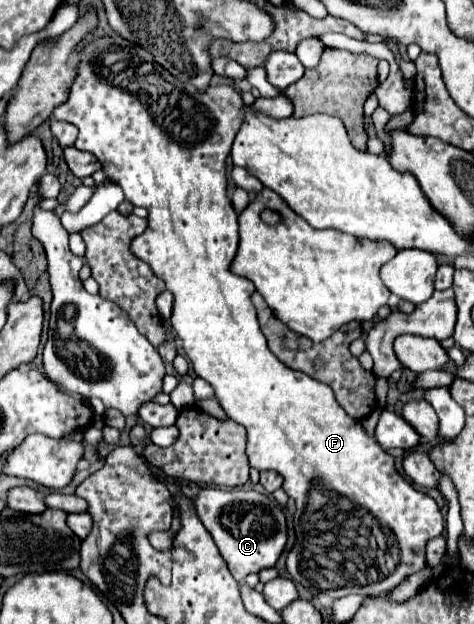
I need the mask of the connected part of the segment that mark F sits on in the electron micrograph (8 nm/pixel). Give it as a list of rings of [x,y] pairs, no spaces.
[[[117,35],[115,37],[103,37],[103,39],[97,39],[97,41],[89,43],[89,45],[85,45],[83,59],[81,59],[77,71],[79,71],[79,75],[77,75],[73,87],[71,87],[69,101],[59,105],[53,111],[53,117],[57,121],[73,123],[79,129],[79,137],[75,141],[75,147],[79,151],[93,153],[99,159],[107,179],[117,183],[123,189],[125,199],[131,201],[133,205],[145,207],[149,211],[149,215],[147,215],[147,229],[139,237],[135,237],[131,241],[131,253],[137,259],[145,261],[153,269],[153,273],[159,279],[165,281],[167,291],[173,293],[175,301],[173,301],[173,313],[171,313],[171,327],[175,331],[175,337],[181,341],[187,357],[191,359],[197,377],[201,377],[207,383],[211,383],[211,387],[215,391],[215,397],[221,403],[221,407],[227,413],[227,417],[237,421],[237,423],[241,423],[247,429],[247,457],[249,457],[249,465],[255,467],[257,471],[265,471],[265,469],[277,471],[283,477],[285,493],[297,501],[297,511],[293,515],[295,545],[287,553],[287,563],[285,563],[287,573],[291,575],[291,579],[295,583],[303,585],[311,595],[319,595],[319,591],[321,591],[323,595],[329,595],[331,599],[339,599],[339,597],[345,597],[345,595],[351,595],[351,593],[361,593],[361,595],[375,597],[379,593],[391,591],[407,575],[417,573],[417,571],[421,571],[425,567],[425,545],[433,537],[433,533],[437,533],[437,537],[443,533],[445,521],[443,521],[443,515],[441,515],[435,499],[429,497],[423,491],[417,491],[409,481],[405,481],[397,473],[397,469],[393,465],[393,457],[387,451],[383,451],[381,445],[375,439],[367,437],[367,433],[361,427],[361,421],[355,421],[353,417],[349,417],[339,407],[339,403],[335,401],[331,389],[325,383],[319,383],[319,381],[311,379],[305,373],[289,369],[287,365],[283,365],[269,351],[265,335],[259,329],[255,307],[251,303],[251,293],[255,291],[255,287],[253,287],[253,283],[249,279],[233,275],[231,269],[229,269],[229,265],[231,265],[231,261],[235,257],[235,251],[237,251],[239,237],[237,237],[237,213],[235,213],[235,209],[231,205],[231,199],[227,197],[227,167],[225,167],[225,161],[227,161],[227,157],[231,153],[231,143],[233,143],[233,139],[235,139],[235,135],[239,131],[243,109],[245,109],[245,103],[243,103],[239,91],[235,91],[229,85],[217,85],[217,87],[209,85],[207,91],[201,93],[193,85],[181,83],[179,79],[175,79],[167,69],[163,69],[153,59],[153,55],[149,51],[145,51],[139,45],[129,43],[129,41],[125,41],[125,39],[117,37]]]

